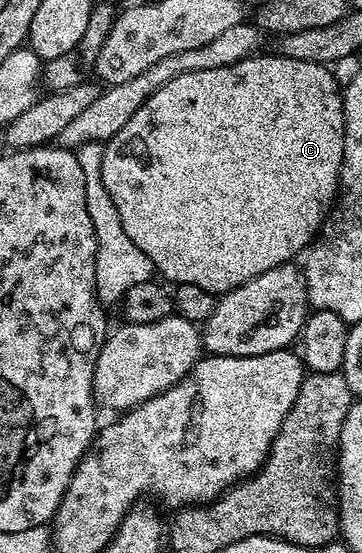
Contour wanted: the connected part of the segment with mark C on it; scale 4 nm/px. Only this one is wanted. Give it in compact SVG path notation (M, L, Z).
M277 53L266 54L252 55L224 69L204 69L200 73L172 77L172 81L168 81L164 89L152 93L152 97L148 97L148 101L144 101L144 105L132 113L132 121L128 121L128 125L106 140L103 146L102 180L104 189L108 189L108 197L112 197L112 205L116 205L120 213L120 225L124 225L124 233L132 237L136 249L148 257L155 272L171 284L200 285L200 289L221 297L227 291L244 285L252 277L268 273L268 269L276 269L282 263L297 260L297 255L299 258L314 242L322 230L322 222L334 206L338 193L338 174L344 157L344 109L340 83L338 87L330 72L333 70L327 64L296 61Z

